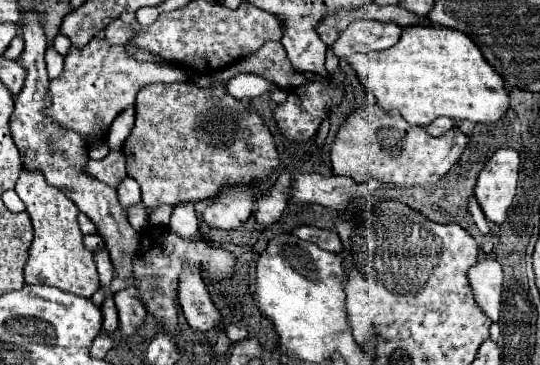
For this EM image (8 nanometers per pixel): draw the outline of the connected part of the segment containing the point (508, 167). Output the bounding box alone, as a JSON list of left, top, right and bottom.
[476,149,518,225]

